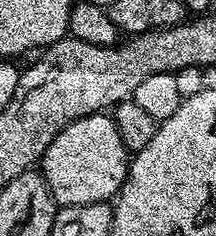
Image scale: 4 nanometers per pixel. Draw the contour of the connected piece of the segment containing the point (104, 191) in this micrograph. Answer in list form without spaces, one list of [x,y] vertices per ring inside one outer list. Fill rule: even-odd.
[[[110,113],[90,114],[81,120],[73,120],[45,148],[41,159],[41,173],[47,182],[56,207],[81,204],[110,203],[123,187],[129,169],[129,152],[117,132],[114,117]]]

